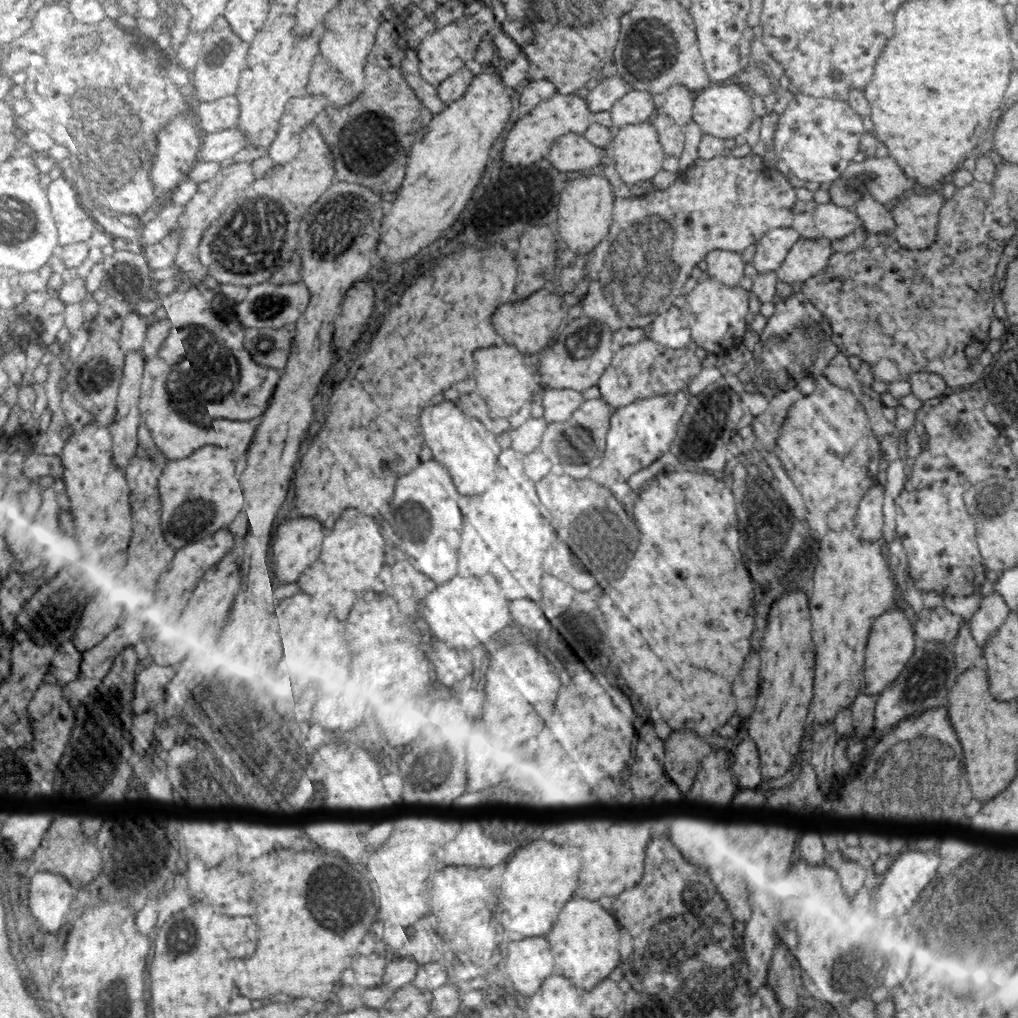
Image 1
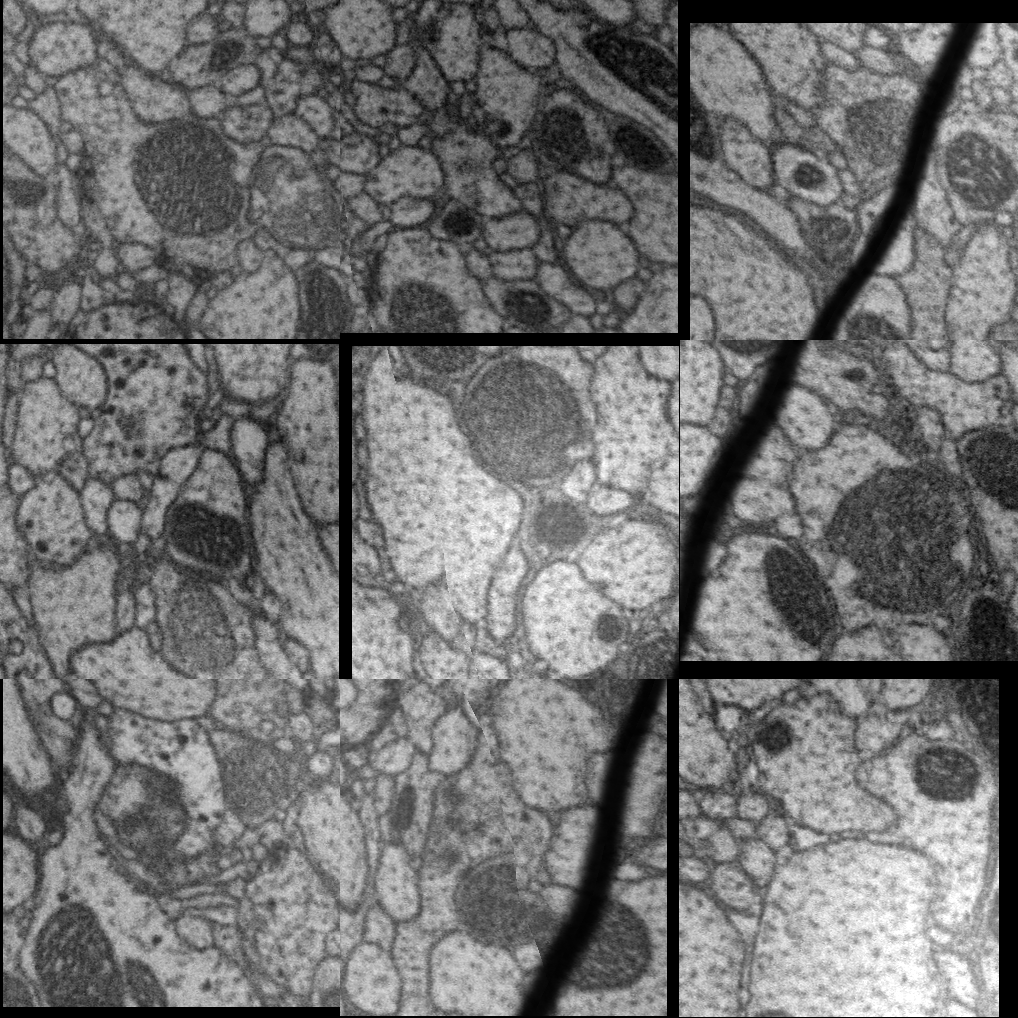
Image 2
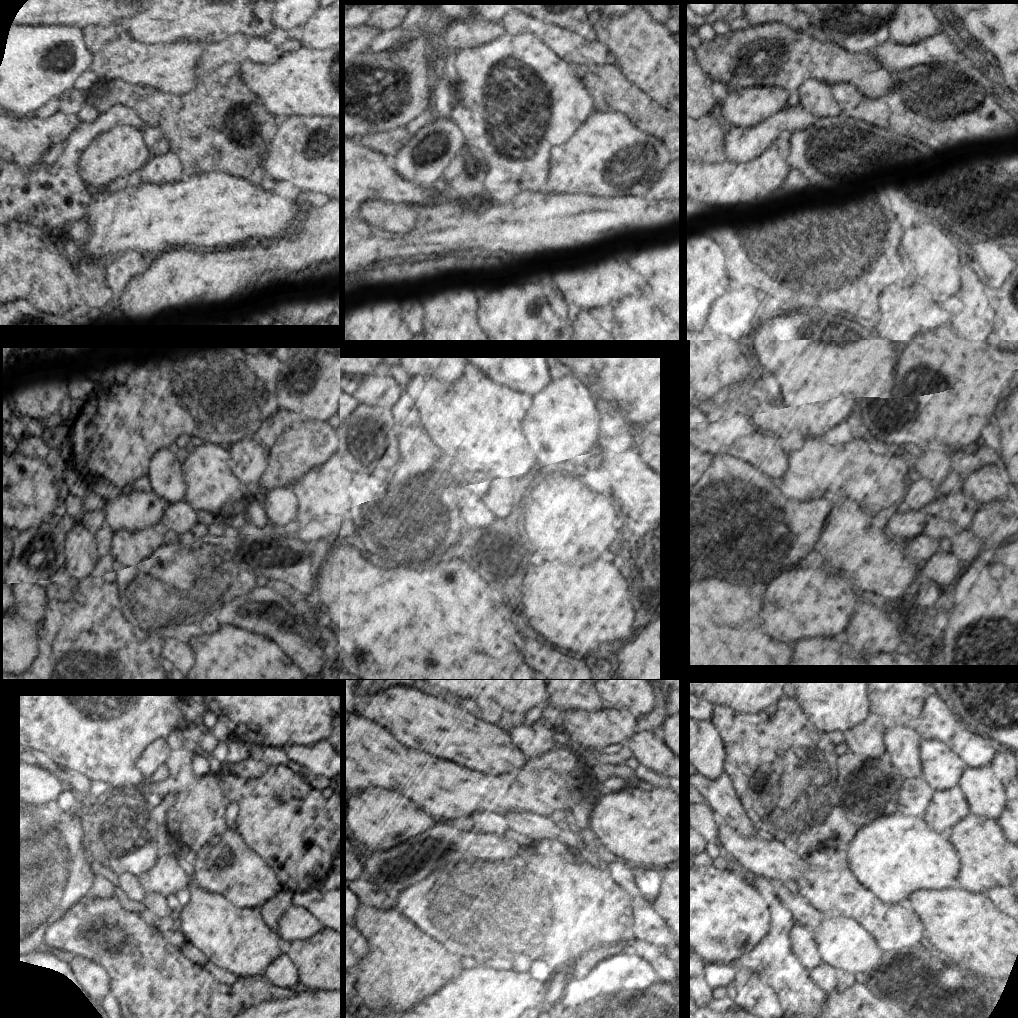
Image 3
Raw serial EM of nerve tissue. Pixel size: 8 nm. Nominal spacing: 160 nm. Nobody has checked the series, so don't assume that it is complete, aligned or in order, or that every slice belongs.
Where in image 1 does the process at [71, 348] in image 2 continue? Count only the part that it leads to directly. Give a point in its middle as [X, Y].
[1005, 527]

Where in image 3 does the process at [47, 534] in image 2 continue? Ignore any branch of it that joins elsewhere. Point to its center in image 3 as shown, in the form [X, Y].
[331, 961]

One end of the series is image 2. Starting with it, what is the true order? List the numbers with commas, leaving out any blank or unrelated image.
2, 3, 1

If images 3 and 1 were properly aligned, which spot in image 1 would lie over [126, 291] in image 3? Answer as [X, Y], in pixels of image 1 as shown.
[559, 105]

